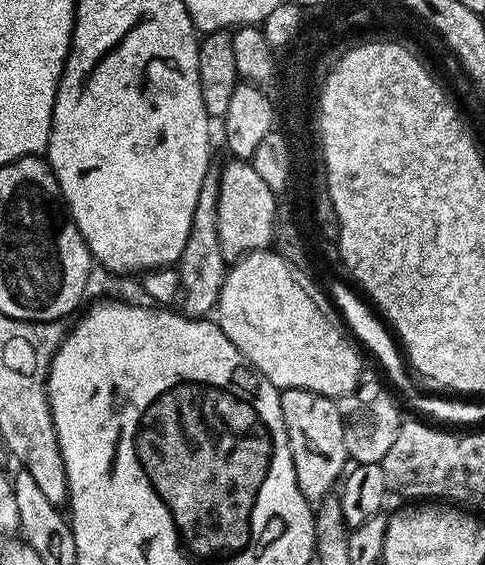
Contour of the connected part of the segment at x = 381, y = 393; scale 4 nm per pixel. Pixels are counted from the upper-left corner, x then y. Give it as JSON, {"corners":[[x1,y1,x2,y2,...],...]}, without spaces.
{"corners":[[363,379,351,393,345,393,343,397,337,398,340,419,344,423,346,456,354,465,368,463,381,465,404,420,404,414,398,410,398,405,394,402,395,394,382,381,381,383]]}

